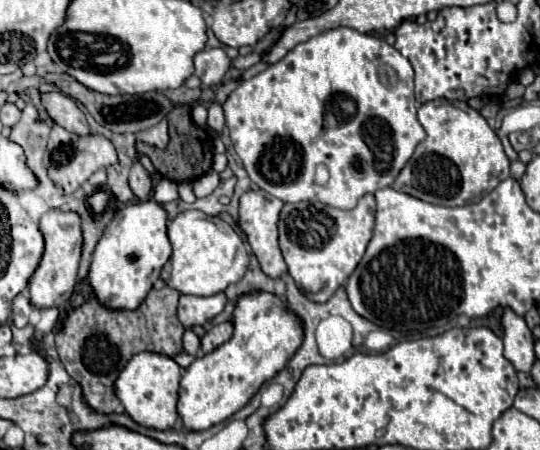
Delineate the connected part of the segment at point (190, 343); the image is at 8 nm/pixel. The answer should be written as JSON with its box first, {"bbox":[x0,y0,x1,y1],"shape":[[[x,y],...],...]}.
{"bbox":[183,331,199,353],"shape":[[[185,331],[185,335],[183,335],[183,349],[187,351],[187,353],[195,353],[197,349],[199,349],[199,337],[193,333],[193,331]]]}

